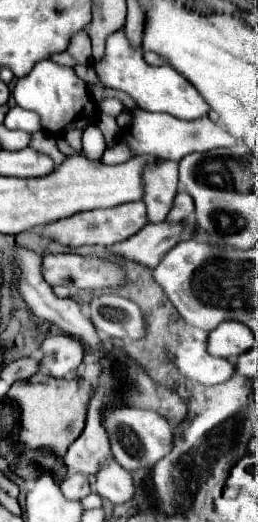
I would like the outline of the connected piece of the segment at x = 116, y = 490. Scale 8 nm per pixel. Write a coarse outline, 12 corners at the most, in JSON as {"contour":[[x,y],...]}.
{"contour":[[118,462],[102,464],[94,490],[112,504],[134,496],[130,472]]}

